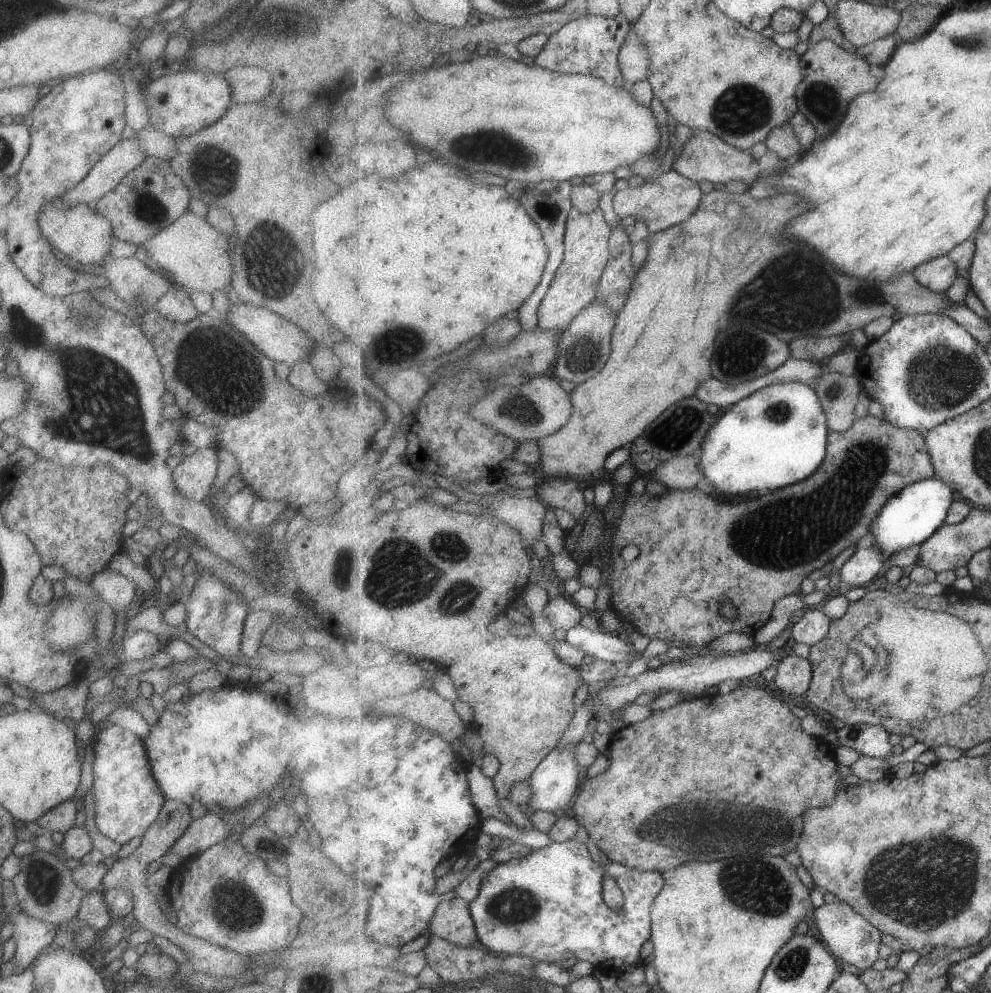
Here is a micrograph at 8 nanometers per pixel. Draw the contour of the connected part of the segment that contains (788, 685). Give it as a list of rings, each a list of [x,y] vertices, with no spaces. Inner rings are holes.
[[[798,653],[788,655],[778,664],[775,682],[780,689],[802,696],[807,694],[815,679],[815,665]]]

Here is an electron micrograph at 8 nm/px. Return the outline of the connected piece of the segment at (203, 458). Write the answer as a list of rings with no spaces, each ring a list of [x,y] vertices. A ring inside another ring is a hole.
[[[217,447],[195,449],[171,470],[173,485],[181,495],[194,502],[209,500],[219,467],[217,454]]]

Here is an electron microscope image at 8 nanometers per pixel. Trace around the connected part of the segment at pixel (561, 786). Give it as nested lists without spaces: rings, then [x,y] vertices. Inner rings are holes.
[[[574,742],[566,745],[558,745],[547,757],[540,766],[536,769],[533,777],[530,779],[533,802],[530,805],[538,811],[554,811],[560,813],[566,808],[574,797],[578,794],[578,788],[585,782],[584,768],[579,763],[576,749],[580,742]]]

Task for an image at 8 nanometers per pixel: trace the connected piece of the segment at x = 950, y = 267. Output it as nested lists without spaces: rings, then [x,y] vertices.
[[[944,255],[928,261],[920,265],[914,273],[924,286],[937,293],[944,293],[946,290],[950,290],[956,284],[958,276],[962,274],[959,266],[952,260],[950,255]]]

